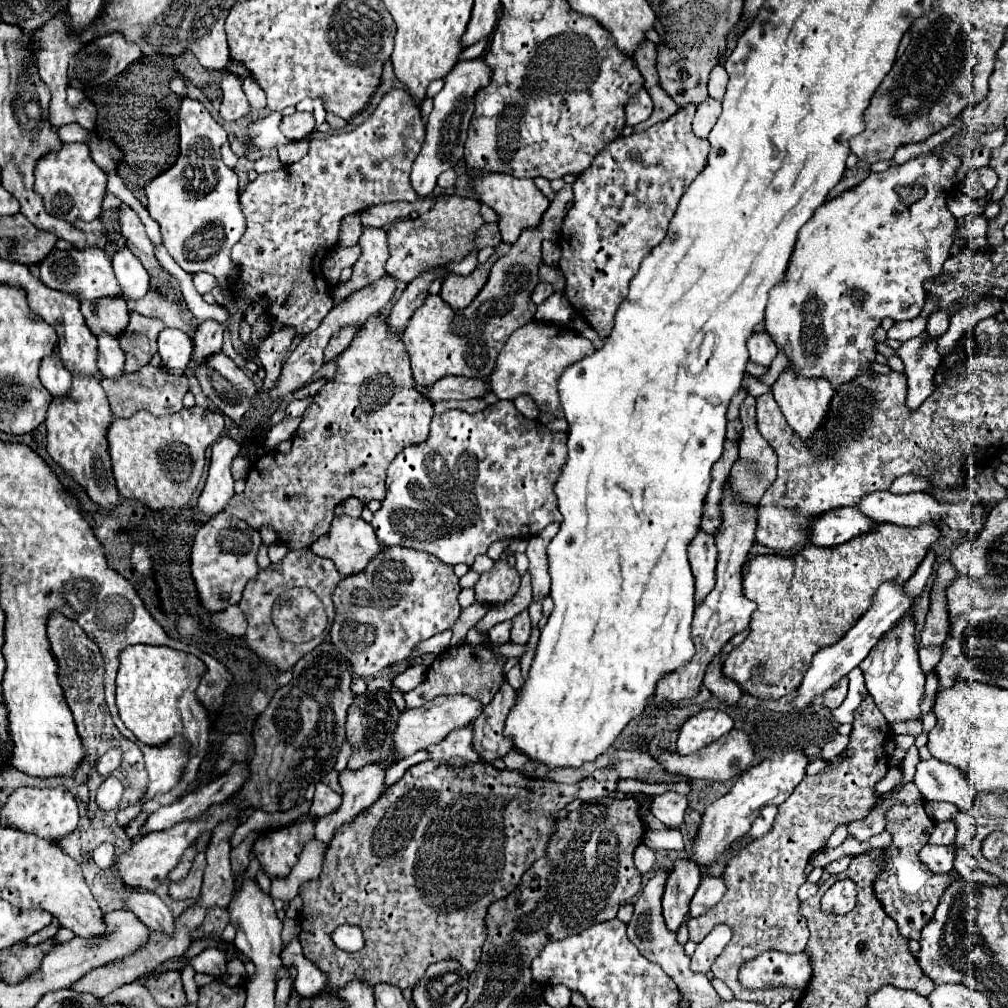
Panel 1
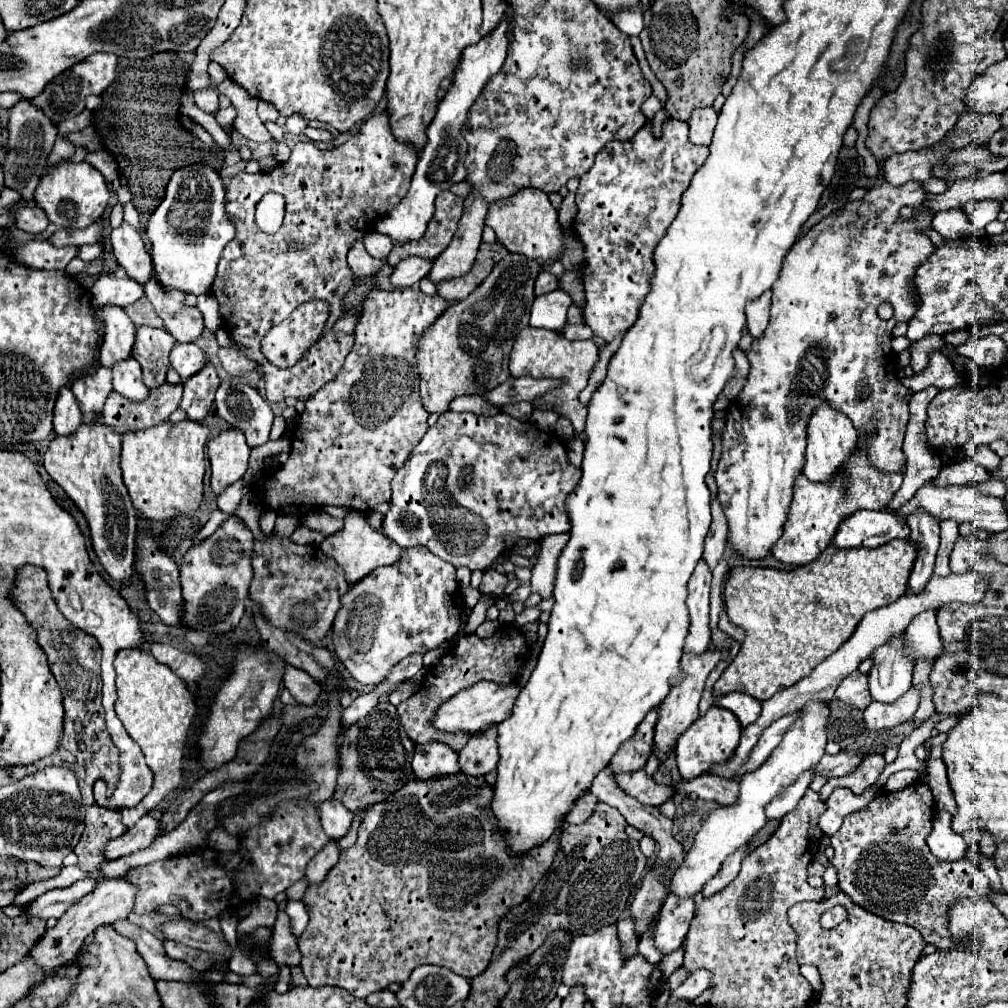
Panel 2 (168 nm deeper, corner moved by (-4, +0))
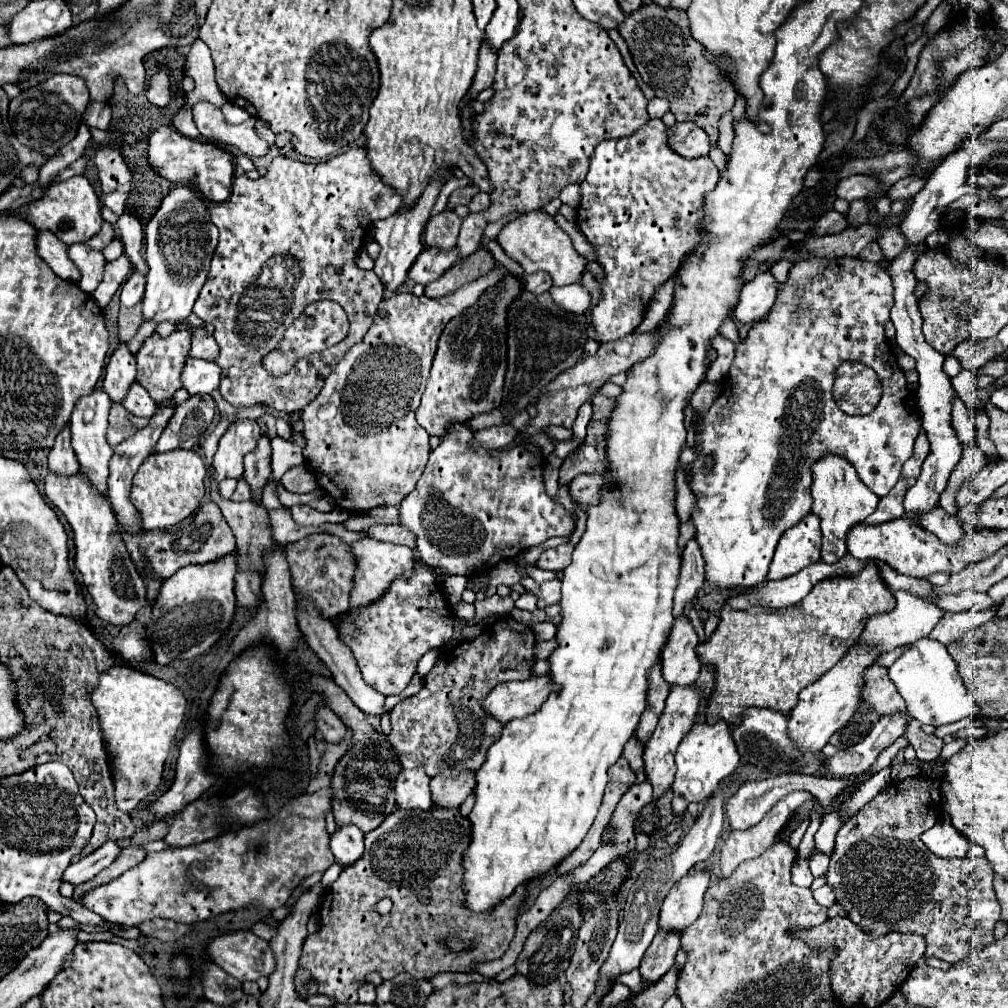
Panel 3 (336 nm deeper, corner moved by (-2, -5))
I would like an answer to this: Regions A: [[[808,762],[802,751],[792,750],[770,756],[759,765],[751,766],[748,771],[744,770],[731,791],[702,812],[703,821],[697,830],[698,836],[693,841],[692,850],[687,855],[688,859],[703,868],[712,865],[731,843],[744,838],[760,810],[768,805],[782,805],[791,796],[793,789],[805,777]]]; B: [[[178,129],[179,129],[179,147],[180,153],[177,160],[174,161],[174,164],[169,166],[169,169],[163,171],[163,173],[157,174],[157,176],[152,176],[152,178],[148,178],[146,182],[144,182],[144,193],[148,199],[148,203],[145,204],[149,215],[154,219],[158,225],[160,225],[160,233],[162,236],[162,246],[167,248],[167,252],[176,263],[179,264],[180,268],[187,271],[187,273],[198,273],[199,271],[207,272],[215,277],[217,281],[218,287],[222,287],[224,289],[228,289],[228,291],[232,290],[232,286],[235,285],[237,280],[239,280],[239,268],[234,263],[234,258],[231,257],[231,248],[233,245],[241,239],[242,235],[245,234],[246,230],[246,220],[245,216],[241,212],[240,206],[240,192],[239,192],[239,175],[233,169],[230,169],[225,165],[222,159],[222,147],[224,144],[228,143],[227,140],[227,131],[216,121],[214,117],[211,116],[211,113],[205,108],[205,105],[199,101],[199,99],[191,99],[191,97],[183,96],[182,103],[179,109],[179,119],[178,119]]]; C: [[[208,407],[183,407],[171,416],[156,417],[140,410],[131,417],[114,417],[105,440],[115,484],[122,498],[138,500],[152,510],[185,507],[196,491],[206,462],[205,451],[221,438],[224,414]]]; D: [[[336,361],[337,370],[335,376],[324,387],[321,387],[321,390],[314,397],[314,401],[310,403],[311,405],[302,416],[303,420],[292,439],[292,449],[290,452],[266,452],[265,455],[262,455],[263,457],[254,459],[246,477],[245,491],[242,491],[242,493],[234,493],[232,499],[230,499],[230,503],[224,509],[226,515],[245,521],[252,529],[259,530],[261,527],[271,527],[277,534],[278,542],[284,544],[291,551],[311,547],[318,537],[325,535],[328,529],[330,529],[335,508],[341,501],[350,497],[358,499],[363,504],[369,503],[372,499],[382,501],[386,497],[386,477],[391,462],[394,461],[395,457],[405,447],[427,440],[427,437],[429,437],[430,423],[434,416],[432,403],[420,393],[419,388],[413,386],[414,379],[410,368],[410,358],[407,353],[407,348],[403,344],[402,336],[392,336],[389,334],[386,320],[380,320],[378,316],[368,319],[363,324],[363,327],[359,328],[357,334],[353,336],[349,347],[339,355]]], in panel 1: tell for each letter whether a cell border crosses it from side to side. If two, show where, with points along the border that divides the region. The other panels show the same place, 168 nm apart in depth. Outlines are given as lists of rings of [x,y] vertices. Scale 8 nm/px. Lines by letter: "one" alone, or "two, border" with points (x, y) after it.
A: one
B: one
C: one
D: one

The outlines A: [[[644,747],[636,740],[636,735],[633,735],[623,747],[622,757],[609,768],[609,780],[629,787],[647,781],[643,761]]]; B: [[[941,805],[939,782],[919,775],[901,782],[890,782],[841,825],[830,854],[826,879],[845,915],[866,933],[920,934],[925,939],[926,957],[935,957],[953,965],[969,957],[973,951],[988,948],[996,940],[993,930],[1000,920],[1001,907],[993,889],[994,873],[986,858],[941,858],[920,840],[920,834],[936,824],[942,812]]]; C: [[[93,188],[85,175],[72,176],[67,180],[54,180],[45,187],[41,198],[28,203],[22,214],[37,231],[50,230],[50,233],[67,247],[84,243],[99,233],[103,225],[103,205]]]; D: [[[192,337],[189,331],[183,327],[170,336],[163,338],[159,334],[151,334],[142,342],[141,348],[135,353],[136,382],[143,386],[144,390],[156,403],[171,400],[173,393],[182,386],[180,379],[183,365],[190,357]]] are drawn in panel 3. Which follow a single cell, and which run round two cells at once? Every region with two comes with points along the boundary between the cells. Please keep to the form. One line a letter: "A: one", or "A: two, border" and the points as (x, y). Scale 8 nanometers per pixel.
A: two, border (622, 756), (636, 775), (638, 782)
B: one
C: one
D: one

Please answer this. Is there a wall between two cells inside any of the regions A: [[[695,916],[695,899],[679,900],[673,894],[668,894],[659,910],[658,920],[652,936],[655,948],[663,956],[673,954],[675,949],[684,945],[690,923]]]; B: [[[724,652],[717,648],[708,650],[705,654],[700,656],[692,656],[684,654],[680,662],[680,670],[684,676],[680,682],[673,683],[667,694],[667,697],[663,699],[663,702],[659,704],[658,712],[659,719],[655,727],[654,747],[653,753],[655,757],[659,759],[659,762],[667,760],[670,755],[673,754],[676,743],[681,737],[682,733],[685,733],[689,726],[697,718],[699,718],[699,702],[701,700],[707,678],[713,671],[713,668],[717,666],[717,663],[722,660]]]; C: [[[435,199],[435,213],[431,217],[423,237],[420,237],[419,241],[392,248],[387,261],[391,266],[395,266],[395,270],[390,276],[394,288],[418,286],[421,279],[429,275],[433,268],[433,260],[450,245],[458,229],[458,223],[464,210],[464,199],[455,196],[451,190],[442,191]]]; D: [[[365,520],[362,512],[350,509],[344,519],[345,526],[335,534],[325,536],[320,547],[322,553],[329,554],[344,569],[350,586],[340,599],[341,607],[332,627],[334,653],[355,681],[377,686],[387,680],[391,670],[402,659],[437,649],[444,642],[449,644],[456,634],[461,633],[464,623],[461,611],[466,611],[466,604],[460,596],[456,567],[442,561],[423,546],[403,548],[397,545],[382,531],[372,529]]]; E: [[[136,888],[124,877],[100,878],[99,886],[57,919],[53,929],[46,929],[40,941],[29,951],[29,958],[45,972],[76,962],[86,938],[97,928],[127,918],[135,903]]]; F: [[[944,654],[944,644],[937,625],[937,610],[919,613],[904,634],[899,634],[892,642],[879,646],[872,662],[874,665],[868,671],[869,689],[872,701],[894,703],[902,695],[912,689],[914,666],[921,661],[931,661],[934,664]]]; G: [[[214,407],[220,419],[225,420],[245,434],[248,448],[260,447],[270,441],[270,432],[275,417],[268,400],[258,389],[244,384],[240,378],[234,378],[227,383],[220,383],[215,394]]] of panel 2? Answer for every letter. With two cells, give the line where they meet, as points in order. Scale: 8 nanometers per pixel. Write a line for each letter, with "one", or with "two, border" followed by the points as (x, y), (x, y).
A: one
B: one
C: two, border (432, 260), (411, 254), (405, 256), (396, 266)
D: two, border (404, 548), (401, 558), (396, 563), (375, 568), (363, 579), (350, 586)
E: one
F: two, border (904, 634), (901, 643), (903, 655), (913, 666)
G: one

